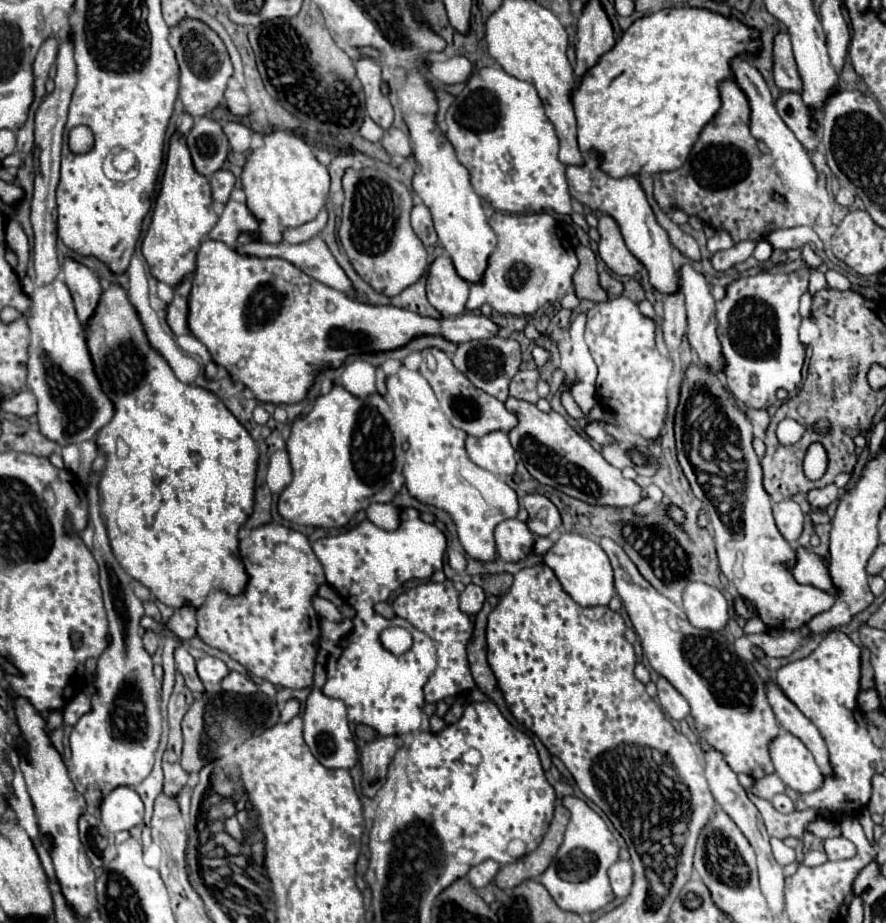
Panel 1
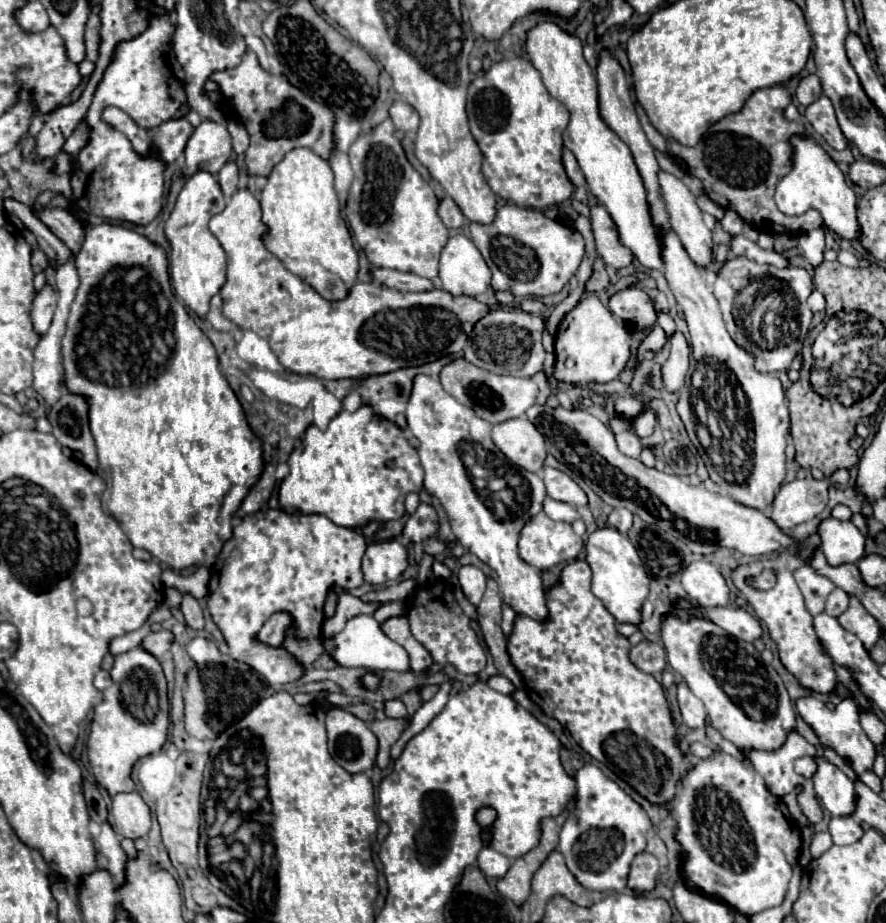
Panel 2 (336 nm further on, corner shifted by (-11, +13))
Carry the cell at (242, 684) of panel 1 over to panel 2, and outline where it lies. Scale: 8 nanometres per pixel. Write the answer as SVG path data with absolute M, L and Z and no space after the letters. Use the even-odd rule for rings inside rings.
M288 614L270 616L256 636L258 642L262 642L270 648L278 648L282 644L282 640L286 638L286 628L290 626L290 622L292 622L292 618Z

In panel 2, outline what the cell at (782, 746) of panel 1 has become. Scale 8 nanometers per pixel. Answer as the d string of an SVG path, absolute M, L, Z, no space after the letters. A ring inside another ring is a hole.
M816 756L816 772L812 776L816 796L832 816L850 816L854 812L854 784L824 756Z

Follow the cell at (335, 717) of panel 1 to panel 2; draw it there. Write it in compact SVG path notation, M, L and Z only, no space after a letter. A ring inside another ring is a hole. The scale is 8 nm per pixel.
M332 708L326 714L326 730L328 752L338 766L350 774L366 772L374 766L378 740L366 722L342 708Z

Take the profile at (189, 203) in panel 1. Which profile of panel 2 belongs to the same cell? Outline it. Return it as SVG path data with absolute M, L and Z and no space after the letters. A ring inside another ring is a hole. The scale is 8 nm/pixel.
M196 172L186 178L174 210L164 224L164 234L170 242L170 281L174 294L202 318L208 312L210 298L218 294L226 282L226 252L208 230L210 218L225 207L224 194L220 192L216 178L210 172Z

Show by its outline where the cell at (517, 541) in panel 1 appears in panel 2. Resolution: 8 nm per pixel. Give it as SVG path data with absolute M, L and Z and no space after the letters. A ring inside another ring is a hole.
M544 512L536 514L520 532L520 558L536 570L576 560L584 542L566 522L554 522Z

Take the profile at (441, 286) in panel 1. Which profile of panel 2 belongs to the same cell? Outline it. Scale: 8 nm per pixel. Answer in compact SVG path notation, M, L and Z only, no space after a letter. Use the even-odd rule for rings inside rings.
M456 234L442 248L440 280L442 288L454 296L478 296L488 290L492 272L472 240Z

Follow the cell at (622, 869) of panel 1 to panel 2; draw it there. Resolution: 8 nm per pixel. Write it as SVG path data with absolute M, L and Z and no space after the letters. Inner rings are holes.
M638 854L632 866L632 874L630 874L630 884L628 888L636 890L636 892L648 892L656 886L658 880L658 860L652 854Z

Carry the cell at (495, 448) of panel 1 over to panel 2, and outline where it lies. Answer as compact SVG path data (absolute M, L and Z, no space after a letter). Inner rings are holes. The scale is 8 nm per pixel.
M528 418L506 420L492 428L492 440L512 464L536 472L542 468L546 458L546 444L542 434L532 428Z

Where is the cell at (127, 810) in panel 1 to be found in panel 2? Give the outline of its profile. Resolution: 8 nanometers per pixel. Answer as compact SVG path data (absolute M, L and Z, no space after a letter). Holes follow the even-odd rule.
M124 792L112 798L110 822L118 836L134 840L148 834L152 824L152 814L138 792Z

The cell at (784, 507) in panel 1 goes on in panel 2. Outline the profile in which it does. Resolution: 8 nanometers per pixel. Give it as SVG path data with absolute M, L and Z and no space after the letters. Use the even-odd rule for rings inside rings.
M804 478L784 484L770 506L770 518L782 530L790 530L802 522L812 520L828 504L828 486L830 484L826 478Z

